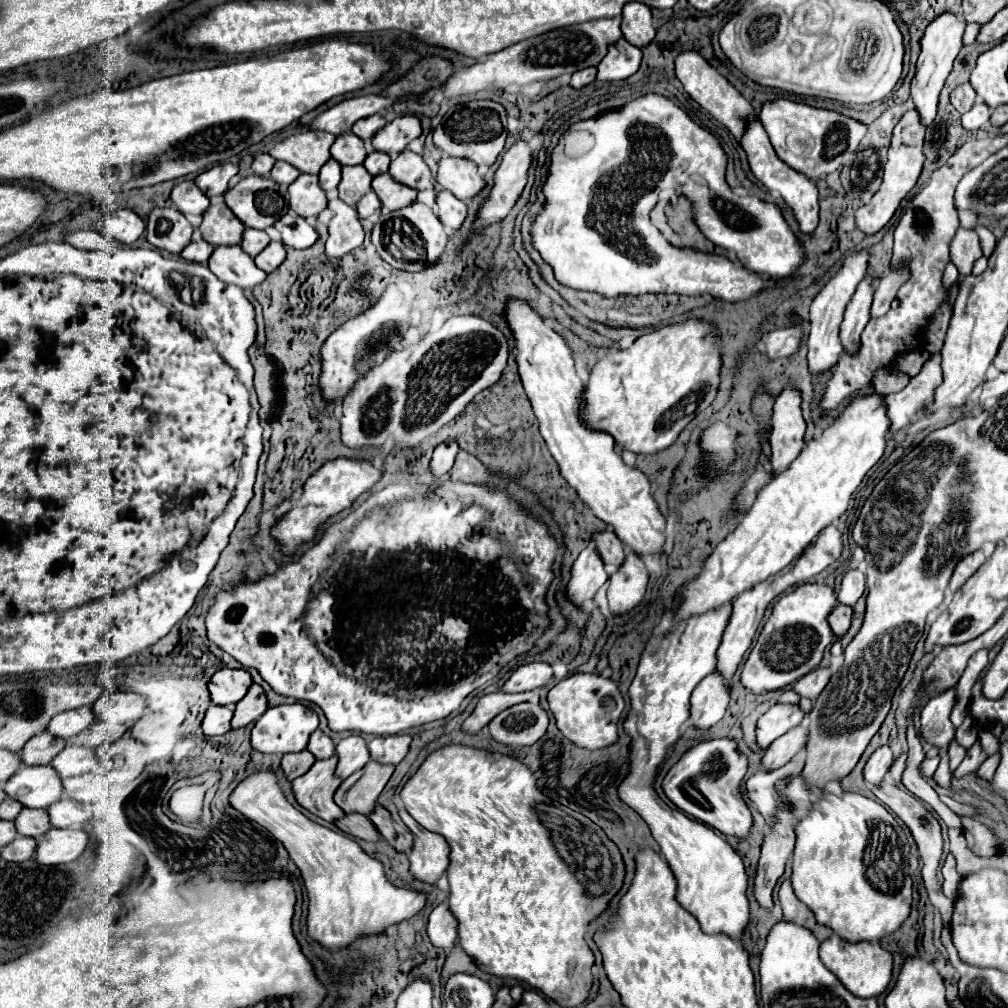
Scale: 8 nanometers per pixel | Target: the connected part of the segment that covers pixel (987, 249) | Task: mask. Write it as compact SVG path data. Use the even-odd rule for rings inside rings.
M974 224L974 230L978 232L978 236L980 236L980 242L982 242L982 250L984 250L984 256L990 256L992 254L992 250L994 250L994 244L996 244L996 238L994 238L994 234L986 228L986 226L982 226L982 224Z

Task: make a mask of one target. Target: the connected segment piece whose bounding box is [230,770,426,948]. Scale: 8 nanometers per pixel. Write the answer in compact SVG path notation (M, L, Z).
M262 770L244 778L230 794L230 804L284 844L292 862L300 868L308 890L308 934L326 948L346 946L360 934L374 934L390 924L410 920L424 908L424 892L408 888L398 890L386 880L382 864L368 856L356 840L336 834L296 810L284 798L272 772Z

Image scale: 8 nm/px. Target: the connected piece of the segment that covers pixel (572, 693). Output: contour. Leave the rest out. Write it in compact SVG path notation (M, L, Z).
M576 672L550 688L548 704L556 718L558 730L578 748L598 750L618 742L618 722L626 704L616 682L612 682L610 678Z

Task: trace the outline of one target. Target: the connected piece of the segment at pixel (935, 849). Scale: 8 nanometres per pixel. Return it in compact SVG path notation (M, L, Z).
M884 780L882 784L878 784L878 788L870 788L872 794L884 804L888 806L912 832L914 840L916 840L916 846L918 846L918 852L920 852L920 858L922 858L922 878L924 878L924 886L928 890L928 896L930 896L930 902L934 904L934 908L940 910L942 914L942 922L948 926L950 922L950 916L952 916L952 910L954 910L954 902L950 898L944 898L942 894L936 892L936 870L940 866L940 856L942 856L942 834L940 834L940 824L938 820L922 806L922 802L918 798L914 798L908 790L900 790L896 784Z

